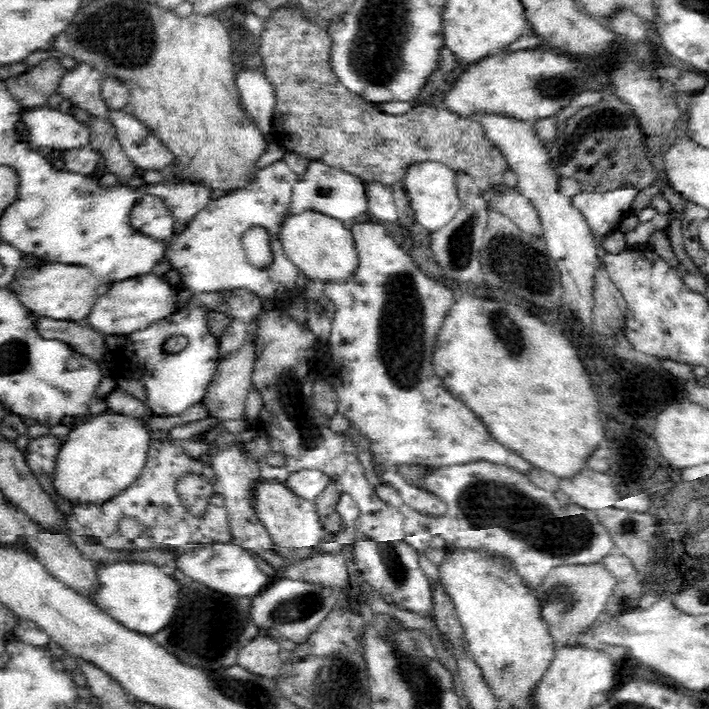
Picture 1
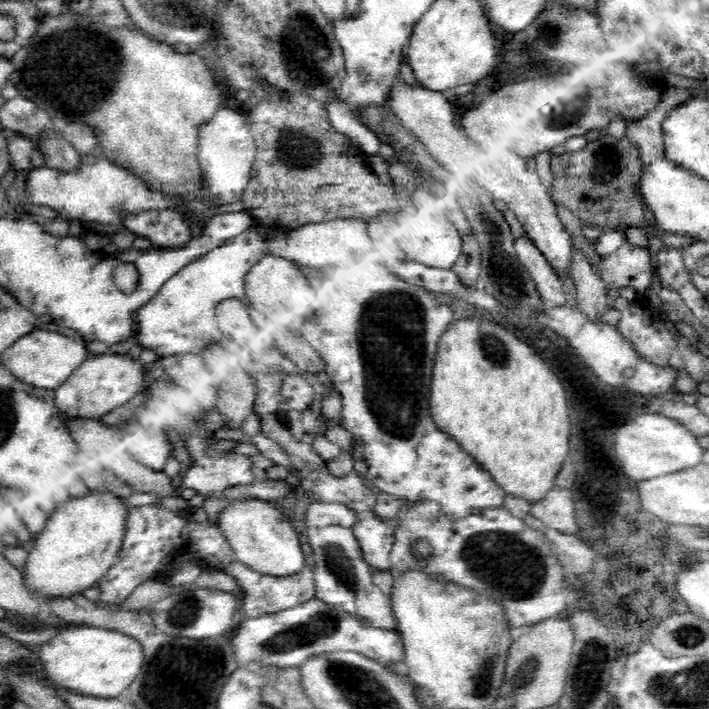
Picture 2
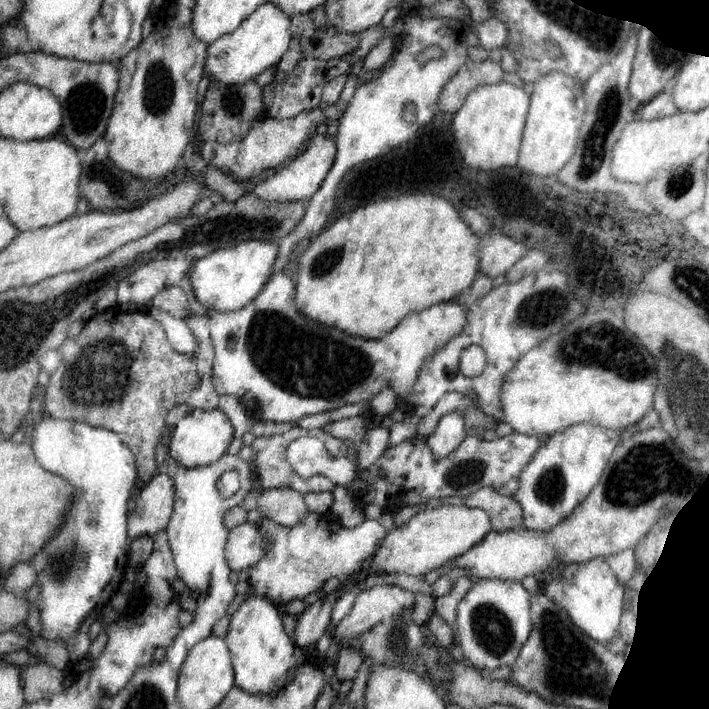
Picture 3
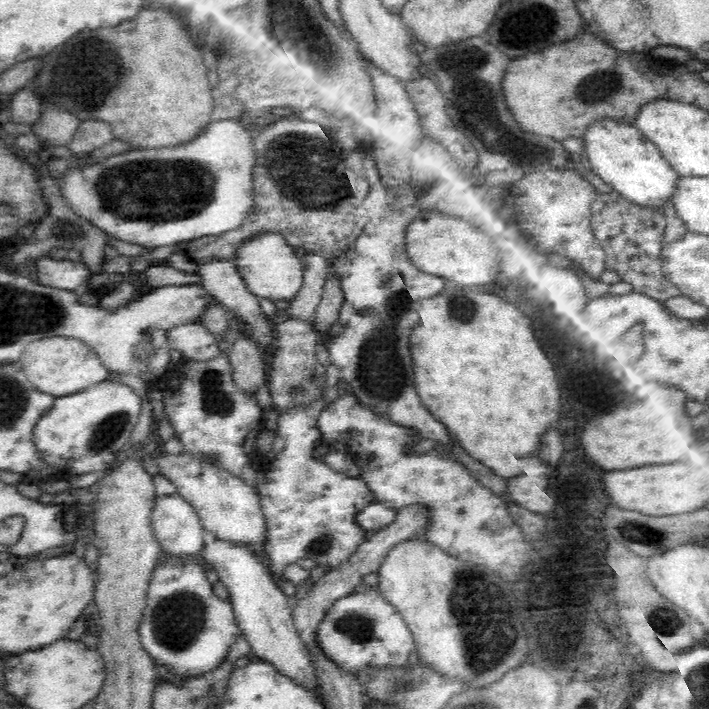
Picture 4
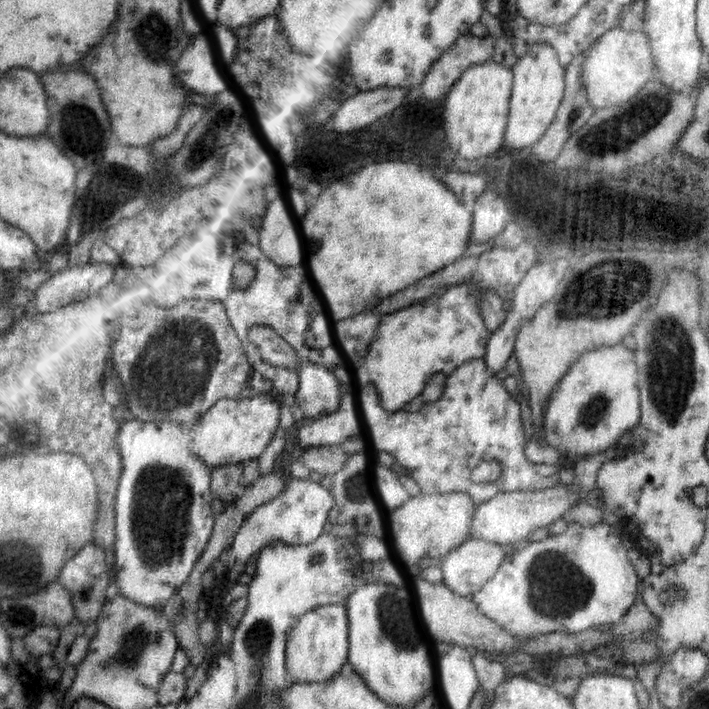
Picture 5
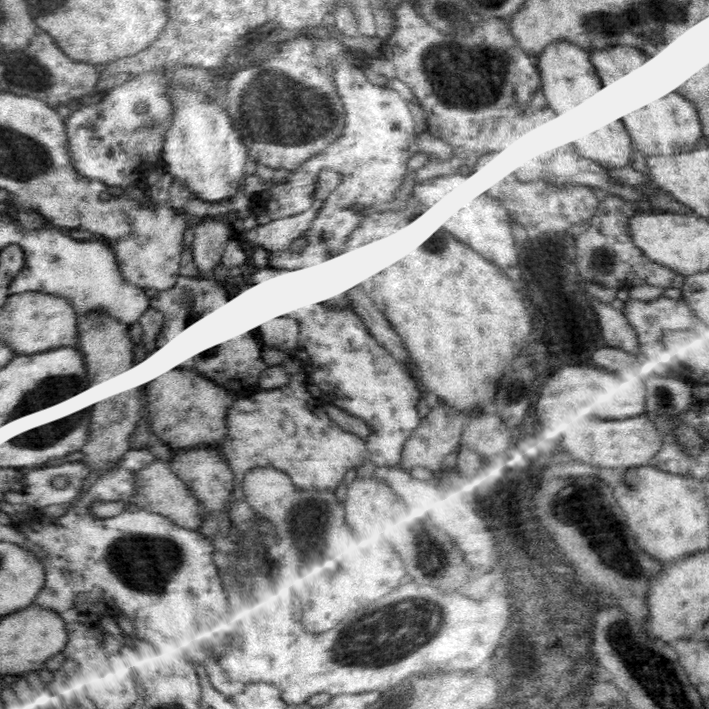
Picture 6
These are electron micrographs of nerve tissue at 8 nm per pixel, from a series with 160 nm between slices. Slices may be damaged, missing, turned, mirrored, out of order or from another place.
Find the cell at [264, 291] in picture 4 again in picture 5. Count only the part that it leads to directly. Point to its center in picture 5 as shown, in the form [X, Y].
[234, 430]

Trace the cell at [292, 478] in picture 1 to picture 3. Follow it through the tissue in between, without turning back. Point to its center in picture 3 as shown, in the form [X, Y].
[449, 432]

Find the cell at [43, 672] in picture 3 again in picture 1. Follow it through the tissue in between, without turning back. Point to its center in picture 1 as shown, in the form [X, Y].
[33, 90]

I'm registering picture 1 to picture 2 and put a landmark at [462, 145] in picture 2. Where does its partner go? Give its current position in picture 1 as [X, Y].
[487, 98]

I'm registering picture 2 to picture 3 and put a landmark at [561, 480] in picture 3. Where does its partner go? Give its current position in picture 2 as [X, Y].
[344, 625]

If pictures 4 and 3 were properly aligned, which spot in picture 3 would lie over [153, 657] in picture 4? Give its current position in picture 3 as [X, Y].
[511, 671]

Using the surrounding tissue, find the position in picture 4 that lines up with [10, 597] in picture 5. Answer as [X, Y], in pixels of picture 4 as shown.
[56, 62]

